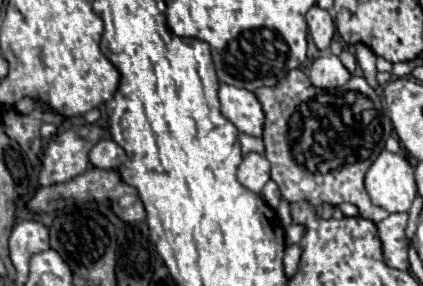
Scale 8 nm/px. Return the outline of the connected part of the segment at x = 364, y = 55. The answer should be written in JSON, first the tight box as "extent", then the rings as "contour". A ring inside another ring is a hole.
{"extent":[355,44,379,88],"contour":[[[357,44],[355,50],[357,50],[357,62],[359,62],[359,68],[361,68],[361,74],[365,76],[369,86],[379,88],[377,78],[375,78],[377,70],[375,70],[375,54],[373,54],[373,50],[367,48],[365,44]]]}

